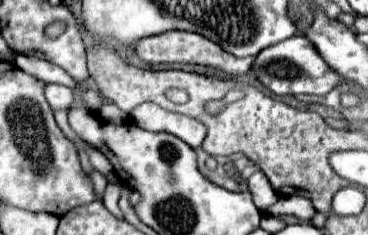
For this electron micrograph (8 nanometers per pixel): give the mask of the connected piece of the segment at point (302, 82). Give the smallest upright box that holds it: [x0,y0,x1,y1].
[250,36,342,96]

